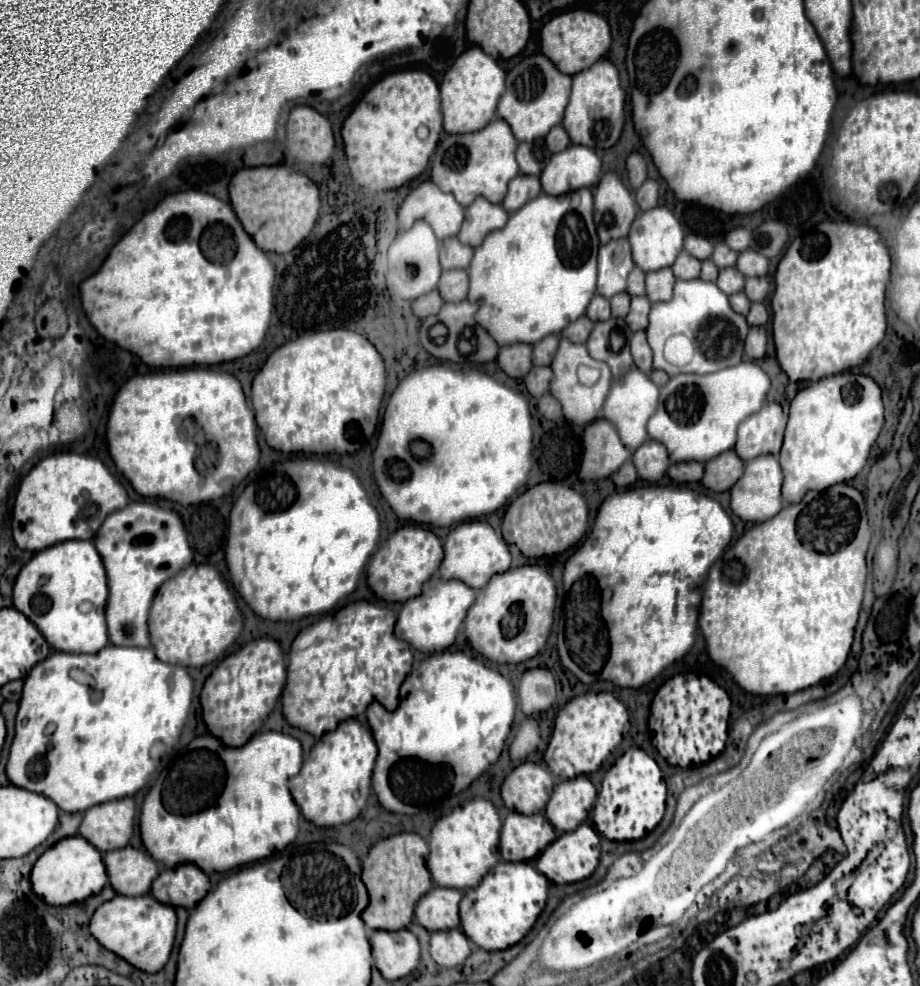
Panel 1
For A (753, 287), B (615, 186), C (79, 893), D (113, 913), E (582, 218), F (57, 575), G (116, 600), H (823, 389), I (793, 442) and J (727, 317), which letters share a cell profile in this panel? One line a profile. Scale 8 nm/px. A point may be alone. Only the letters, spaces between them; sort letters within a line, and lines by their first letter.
A
B
C
D
E
F
G
H I
J

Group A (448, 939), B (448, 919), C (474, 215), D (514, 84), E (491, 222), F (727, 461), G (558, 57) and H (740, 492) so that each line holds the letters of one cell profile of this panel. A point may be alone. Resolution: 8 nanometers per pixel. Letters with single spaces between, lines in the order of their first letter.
A
B
C E
D
F
G
H

